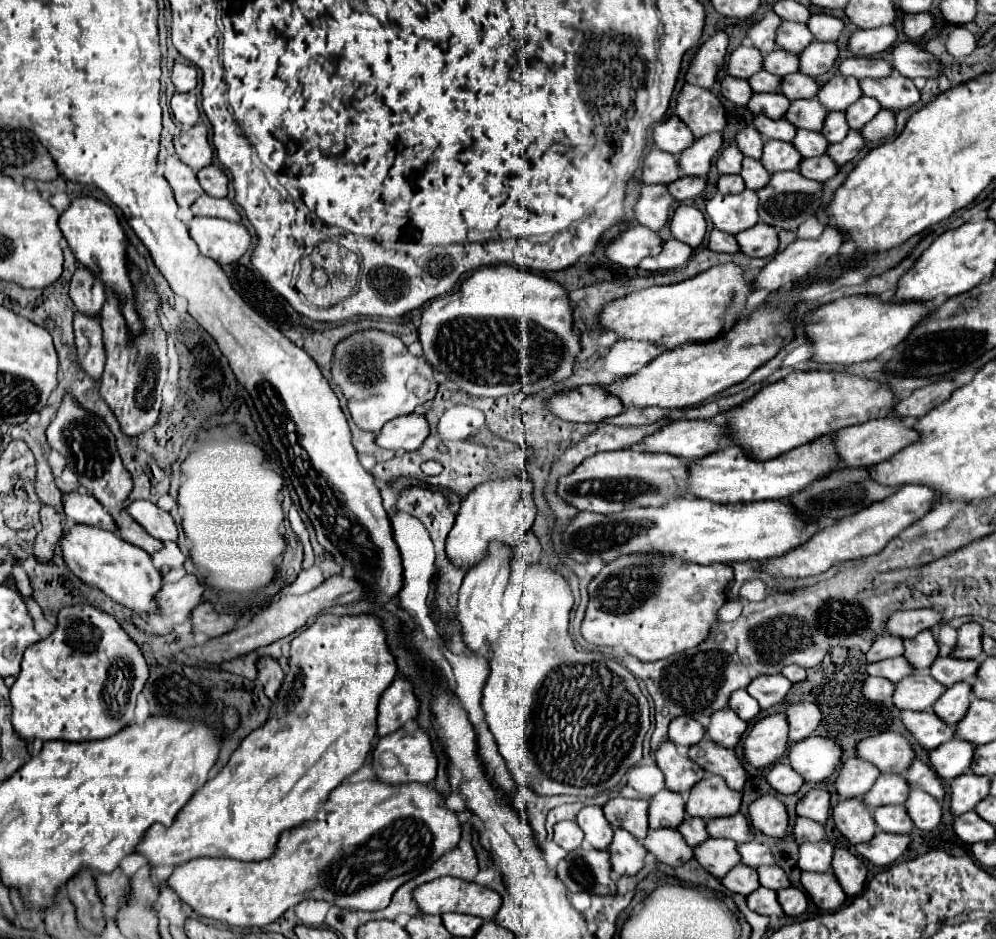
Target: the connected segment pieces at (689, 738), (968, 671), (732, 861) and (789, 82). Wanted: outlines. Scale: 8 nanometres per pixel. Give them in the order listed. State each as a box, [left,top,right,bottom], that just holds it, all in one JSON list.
[[668,717,704,747],[930,657,978,687],[694,839,738,879],[780,73,818,101]]

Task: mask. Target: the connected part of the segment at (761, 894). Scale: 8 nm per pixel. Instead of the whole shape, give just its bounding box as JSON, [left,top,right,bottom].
[746,887,782,917]

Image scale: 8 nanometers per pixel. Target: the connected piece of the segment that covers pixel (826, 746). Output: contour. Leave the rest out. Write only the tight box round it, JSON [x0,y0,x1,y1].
[786,737,842,781]

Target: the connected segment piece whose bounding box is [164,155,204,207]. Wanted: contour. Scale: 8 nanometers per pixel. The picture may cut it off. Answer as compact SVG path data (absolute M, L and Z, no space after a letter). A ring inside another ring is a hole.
M170 155L164 163L164 177L168 179L174 199L180 207L190 207L194 199L198 199L204 191L196 179L196 173L186 167L176 155Z

